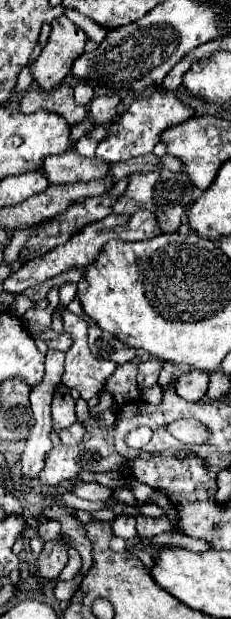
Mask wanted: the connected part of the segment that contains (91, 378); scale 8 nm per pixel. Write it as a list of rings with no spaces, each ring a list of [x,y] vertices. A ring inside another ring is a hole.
[[[62,309],[62,321],[64,321],[64,331],[68,331],[74,339],[72,349],[66,353],[66,371],[64,371],[62,383],[70,389],[76,389],[80,397],[88,401],[102,393],[108,377],[114,373],[117,365],[90,355],[90,349],[86,343],[88,323],[80,315],[70,313],[68,309]]]

